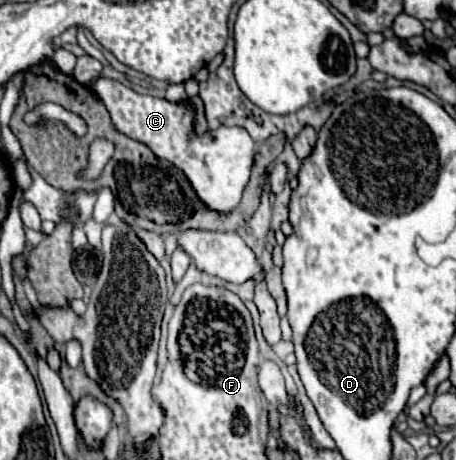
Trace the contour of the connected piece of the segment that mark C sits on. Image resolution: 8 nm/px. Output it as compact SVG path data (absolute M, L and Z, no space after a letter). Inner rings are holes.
M100 78L94 82L94 90L110 112L110 118L122 134L146 144L158 158L172 162L192 182L198 198L212 210L228 212L240 204L242 190L248 184L254 164L256 144L244 128L220 126L220 130L196 136L192 132L194 112L188 104L172 104L168 100L140 96L120 82Z

